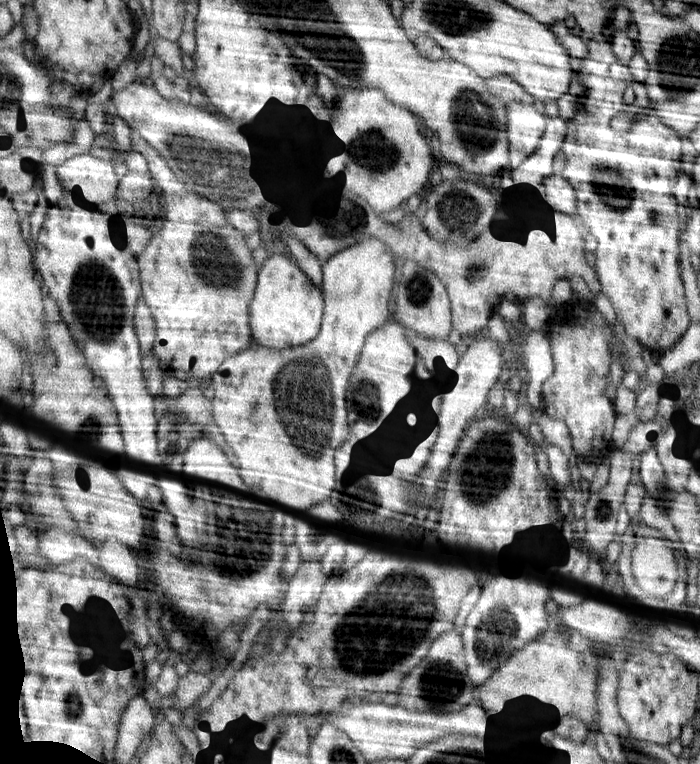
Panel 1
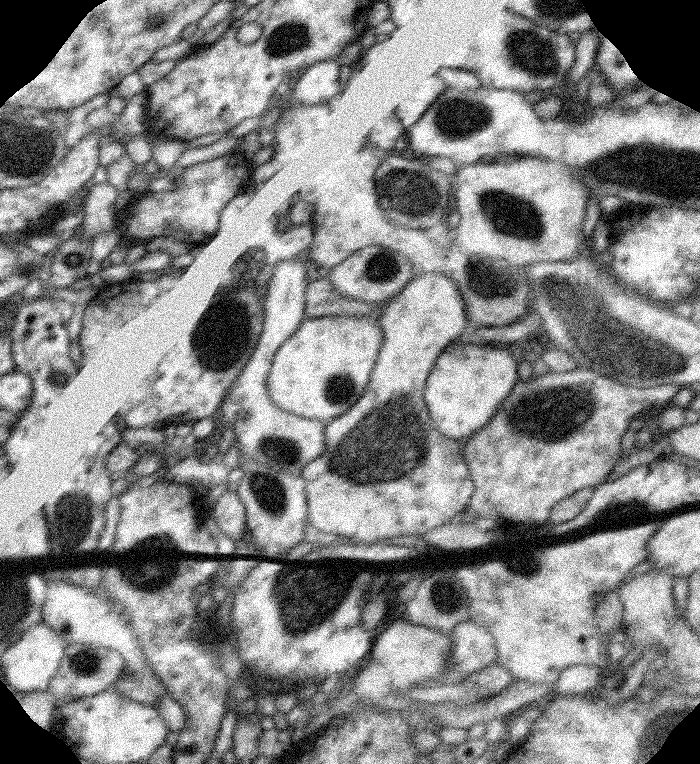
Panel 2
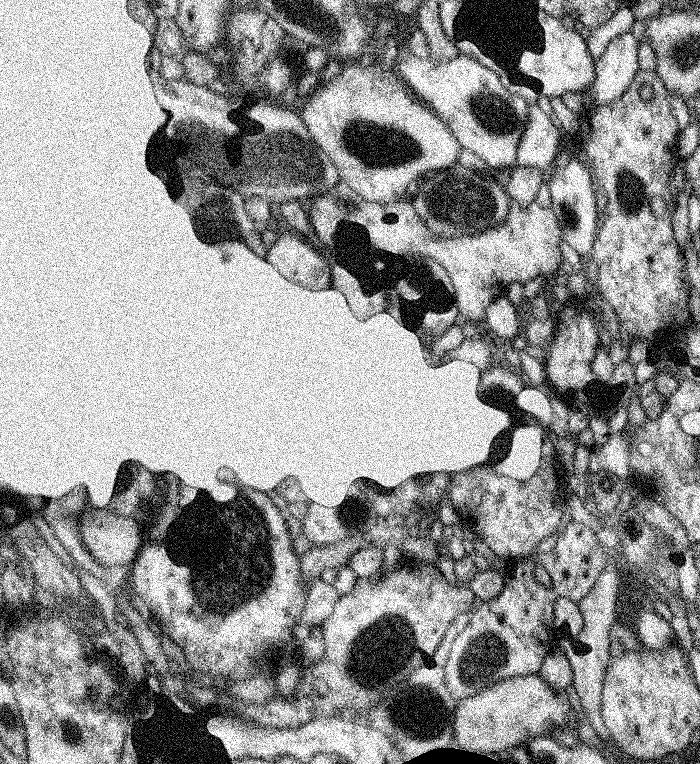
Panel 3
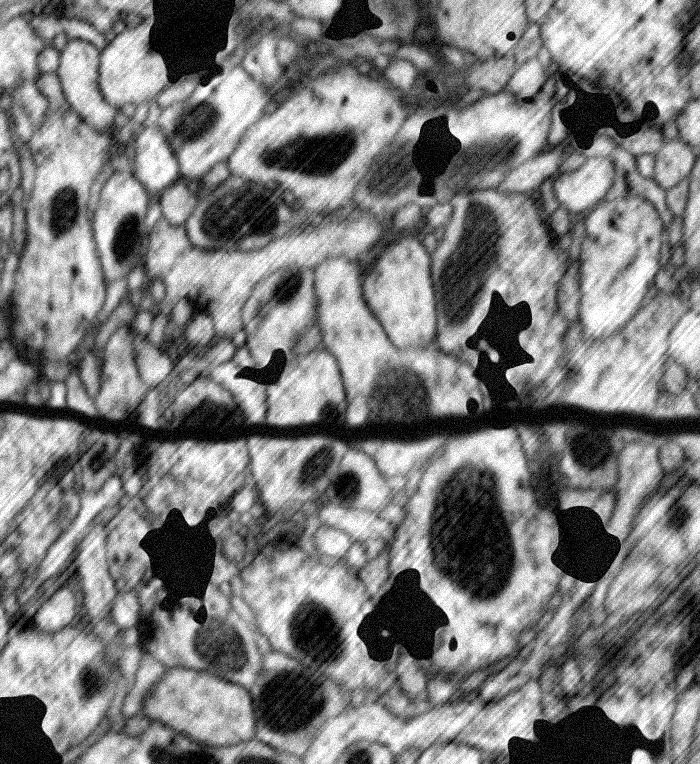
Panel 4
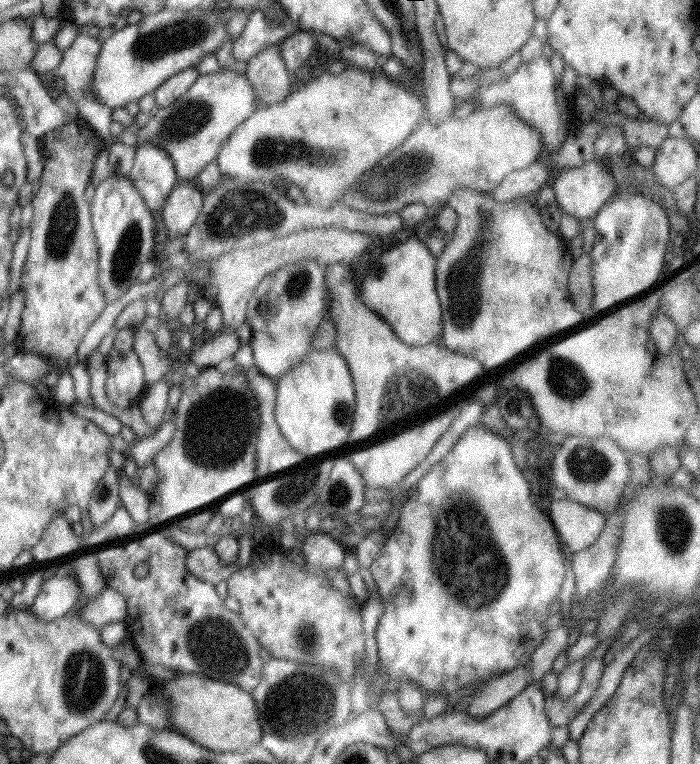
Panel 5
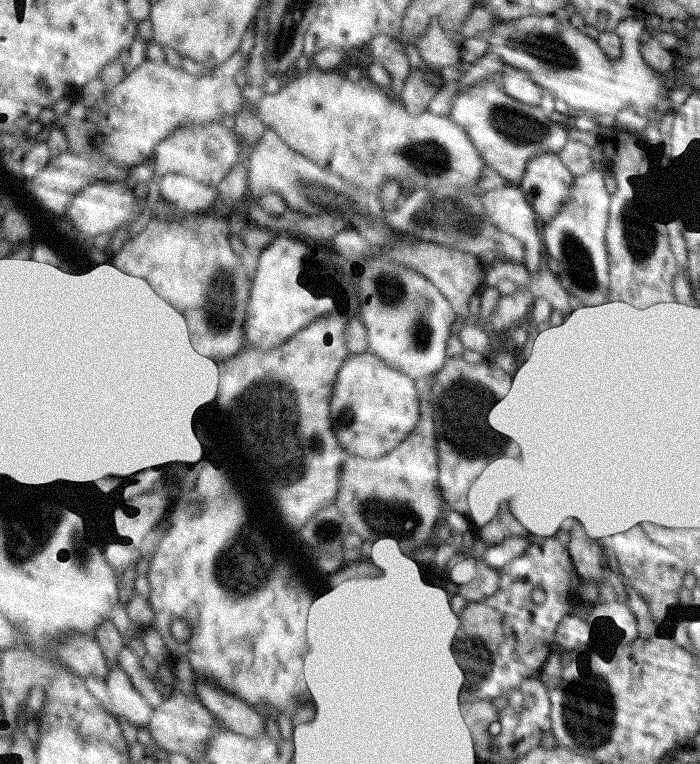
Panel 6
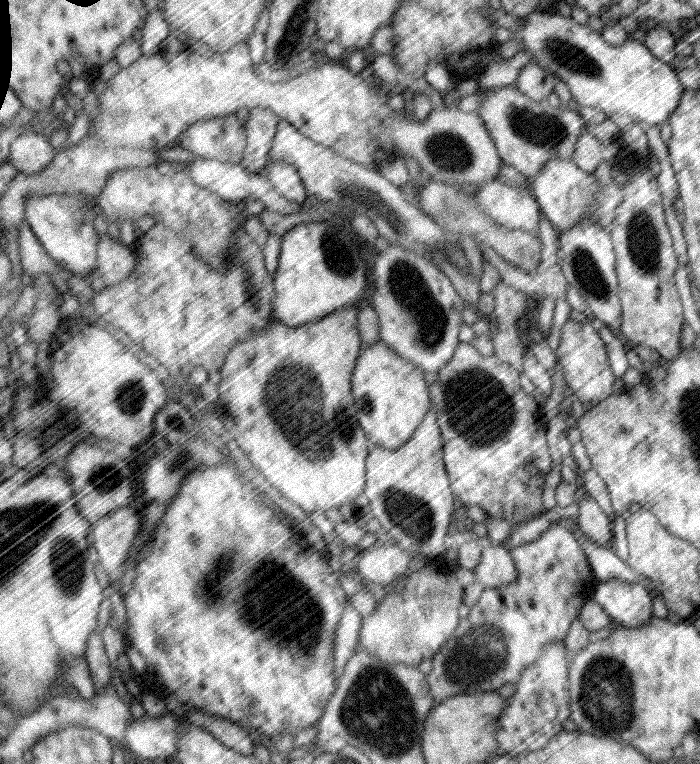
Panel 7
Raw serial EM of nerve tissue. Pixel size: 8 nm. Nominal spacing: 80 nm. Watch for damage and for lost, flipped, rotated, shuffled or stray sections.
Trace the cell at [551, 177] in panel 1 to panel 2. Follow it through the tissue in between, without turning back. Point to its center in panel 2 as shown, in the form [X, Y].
[319, 82]

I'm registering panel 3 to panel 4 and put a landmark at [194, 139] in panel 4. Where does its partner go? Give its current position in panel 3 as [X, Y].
[505, 131]

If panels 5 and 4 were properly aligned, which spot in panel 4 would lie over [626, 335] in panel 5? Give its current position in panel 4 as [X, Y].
[633, 372]

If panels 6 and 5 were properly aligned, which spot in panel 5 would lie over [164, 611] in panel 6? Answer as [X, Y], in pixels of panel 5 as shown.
[549, 616]

